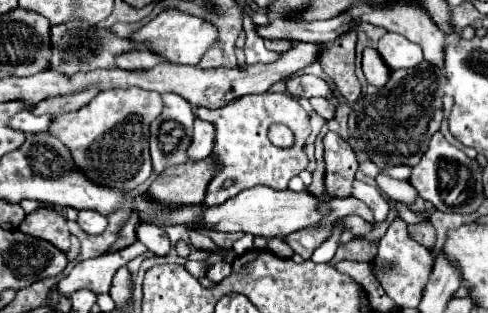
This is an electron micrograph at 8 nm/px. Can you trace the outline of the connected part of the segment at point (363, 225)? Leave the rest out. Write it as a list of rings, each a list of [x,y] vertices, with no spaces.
[[[345,216],[341,218],[343,222],[343,230],[349,230],[353,236],[365,236],[373,230],[373,224],[365,222],[361,216]]]

